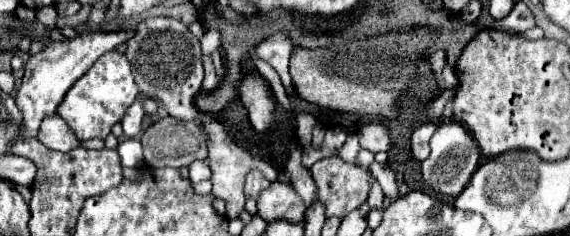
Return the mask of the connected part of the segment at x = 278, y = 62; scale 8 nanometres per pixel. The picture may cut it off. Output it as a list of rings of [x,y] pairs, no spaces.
[[[279,31],[279,33],[267,37],[265,41],[261,41],[261,43],[257,45],[259,57],[273,65],[273,69],[279,73],[279,77],[281,77],[281,81],[283,81],[283,85],[285,85],[287,95],[289,95],[289,97],[295,97],[295,89],[293,89],[293,83],[291,83],[291,77],[289,77],[289,69],[287,69],[291,49],[293,49],[291,37],[289,37],[289,33],[285,33],[285,31]]]

